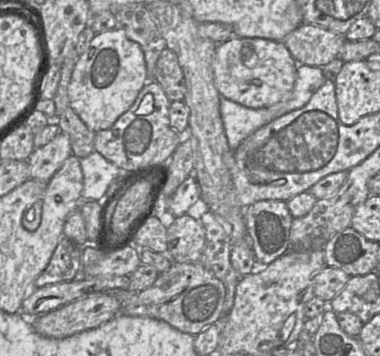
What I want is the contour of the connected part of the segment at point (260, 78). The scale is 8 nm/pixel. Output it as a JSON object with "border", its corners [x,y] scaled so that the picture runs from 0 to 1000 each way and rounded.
{"border":[[[611,101],[563,143],[563,239],[576,264],[653,303],[713,298],[774,242],[784,177],[745,115]]]}

